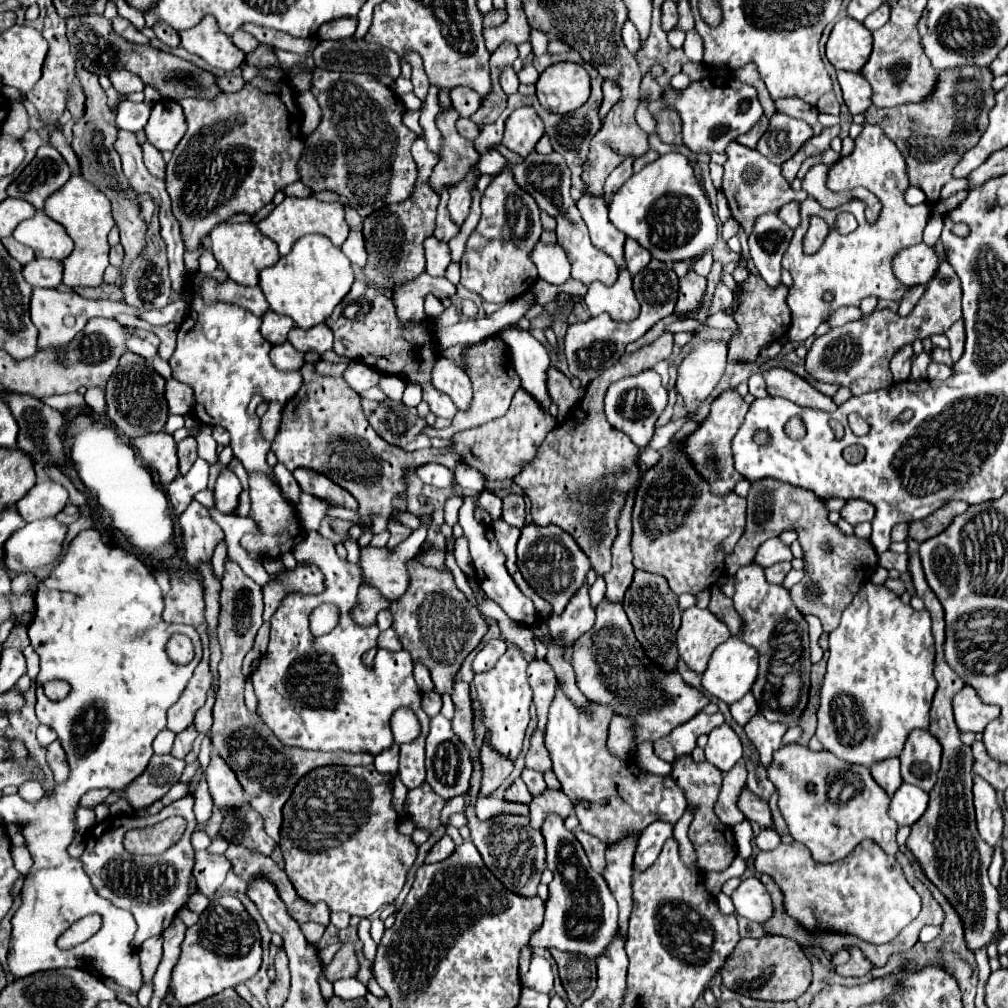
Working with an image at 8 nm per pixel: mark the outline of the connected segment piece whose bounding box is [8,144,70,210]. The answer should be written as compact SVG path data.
M44 144L38 148L34 160L22 170L22 174L8 186L8 196L28 200L36 210L42 210L44 200L60 190L70 178L70 170L60 152Z

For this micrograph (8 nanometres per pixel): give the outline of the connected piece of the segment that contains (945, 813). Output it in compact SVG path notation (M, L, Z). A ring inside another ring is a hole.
M912 552L908 558L908 572L912 576L916 596L920 596L926 604L926 610L932 616L932 632L936 638L936 668L934 676L938 680L938 690L934 694L932 710L930 710L930 734L940 742L942 746L942 764L940 764L940 778L936 786L930 790L930 802L928 810L922 814L918 822L912 824L912 832L906 840L906 846L914 852L920 866L924 868L926 876L944 892L944 896L952 902L952 906L958 910L958 914L964 920L964 932L966 932L966 944L970 952L978 950L982 944L986 944L996 926L998 926L998 910L1000 910L1000 898L996 888L988 880L988 866L992 862L994 848L988 846L978 830L974 820L974 806L972 806L972 750L962 744L960 732L954 724L952 716L952 698L960 688L964 688L964 682L956 676L956 672L944 662L944 610L938 598L932 594L930 586L926 584L920 554Z

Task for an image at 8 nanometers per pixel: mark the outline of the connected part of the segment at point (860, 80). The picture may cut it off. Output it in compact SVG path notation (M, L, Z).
M838 72L838 84L844 92L844 102L850 110L850 114L862 114L868 110L870 96L872 96L872 88L870 84L864 80L864 76L852 74L852 72Z

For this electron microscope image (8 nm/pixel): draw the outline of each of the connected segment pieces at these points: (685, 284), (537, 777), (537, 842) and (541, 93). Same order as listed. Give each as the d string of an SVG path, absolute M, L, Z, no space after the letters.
M692 270L680 280L680 296L678 296L678 304L676 310L682 310L682 314L686 312L686 316L694 318L696 310L694 306L700 306L700 298L706 290L706 278L694 274Z
M524 768L524 772L522 772L522 780L526 782L526 786L528 786L528 790L530 790L530 794L532 794L532 796L542 794L542 790L546 788L544 776L542 776L540 772L534 772L534 770Z
M480 762L474 764L474 774L472 774L472 804L466 808L468 816L468 826L470 826L470 838L478 852L482 854L484 864L488 870L494 872L494 876L508 886L508 890L522 894L522 896L536 896L536 886L540 882L542 870L546 868L544 862L544 838L538 830L530 828L528 816L498 816L486 822L480 822L474 816L474 802L478 798L478 788L480 788Z
M556 62L540 74L536 96L550 112L576 110L590 96L588 72L574 62Z

